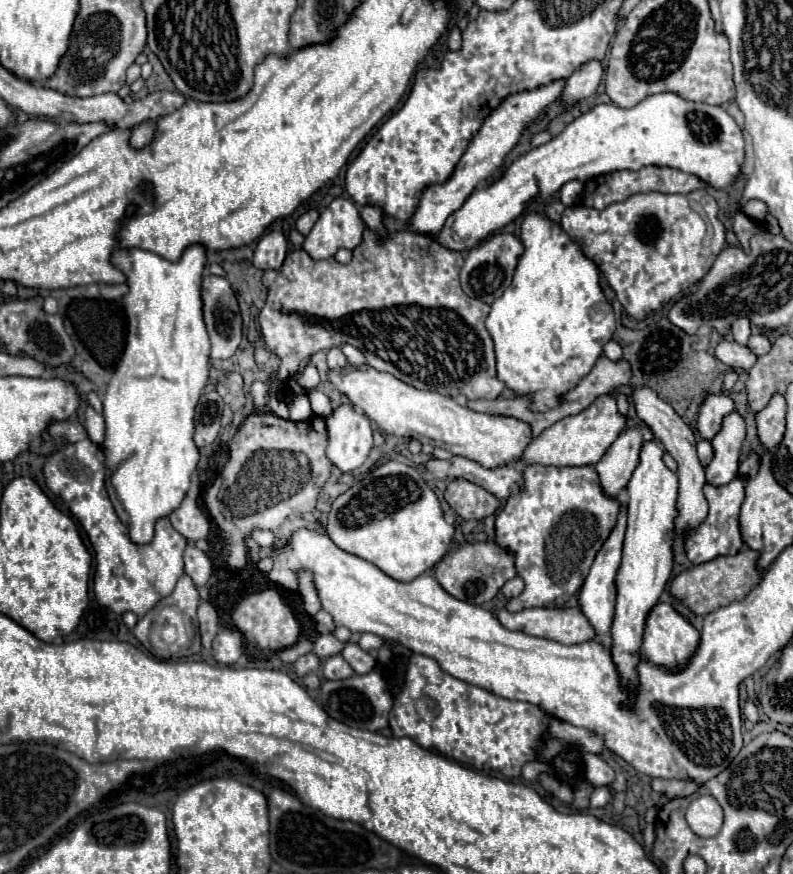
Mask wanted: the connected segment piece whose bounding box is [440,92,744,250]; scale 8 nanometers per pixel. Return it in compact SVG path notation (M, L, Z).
M670 92L648 96L628 110L616 104L598 104L578 116L548 144L520 156L492 186L474 190L464 206L446 220L440 230L440 242L450 246L450 250L474 248L494 230L520 218L530 200L546 200L570 180L588 180L614 170L668 166L694 174L716 190L726 190L740 178L742 164L742 130L722 106L686 102Z

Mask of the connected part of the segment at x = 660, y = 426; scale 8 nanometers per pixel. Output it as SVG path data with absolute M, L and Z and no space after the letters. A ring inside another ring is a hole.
M634 388L632 394L630 394L632 402L636 404L636 414L642 422L646 422L652 430L654 430L654 436L656 440L666 448L666 452L678 462L678 516L674 520L674 526L676 526L676 534L680 538L686 538L686 534L694 528L698 528L704 518L708 516L708 504L706 504L706 498L704 498L704 468L696 456L696 438L694 438L694 432L690 430L688 424L684 424L684 420L674 412L674 408L670 404L666 404L664 400L658 398L658 394L650 388Z

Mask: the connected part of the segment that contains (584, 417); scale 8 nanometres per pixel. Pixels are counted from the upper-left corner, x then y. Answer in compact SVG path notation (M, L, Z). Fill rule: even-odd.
M610 394L598 396L590 408L586 408L582 414L564 418L556 422L554 426L546 428L538 438L534 438L524 454L520 456L522 464L542 464L542 466L588 466L596 464L606 450L612 446L612 442L618 438L618 434L624 430L626 418L618 414L616 400Z

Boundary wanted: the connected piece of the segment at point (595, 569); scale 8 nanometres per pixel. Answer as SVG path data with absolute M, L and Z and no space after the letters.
M626 508L620 510L618 524L612 530L610 538L604 542L602 550L596 554L596 560L594 560L594 564L592 564L592 568L590 568L582 588L580 588L580 594L578 594L580 612L588 618L596 636L606 636L610 632L610 624L614 618L614 574L618 572L618 562L622 558L622 534L624 534L624 530L626 530Z

